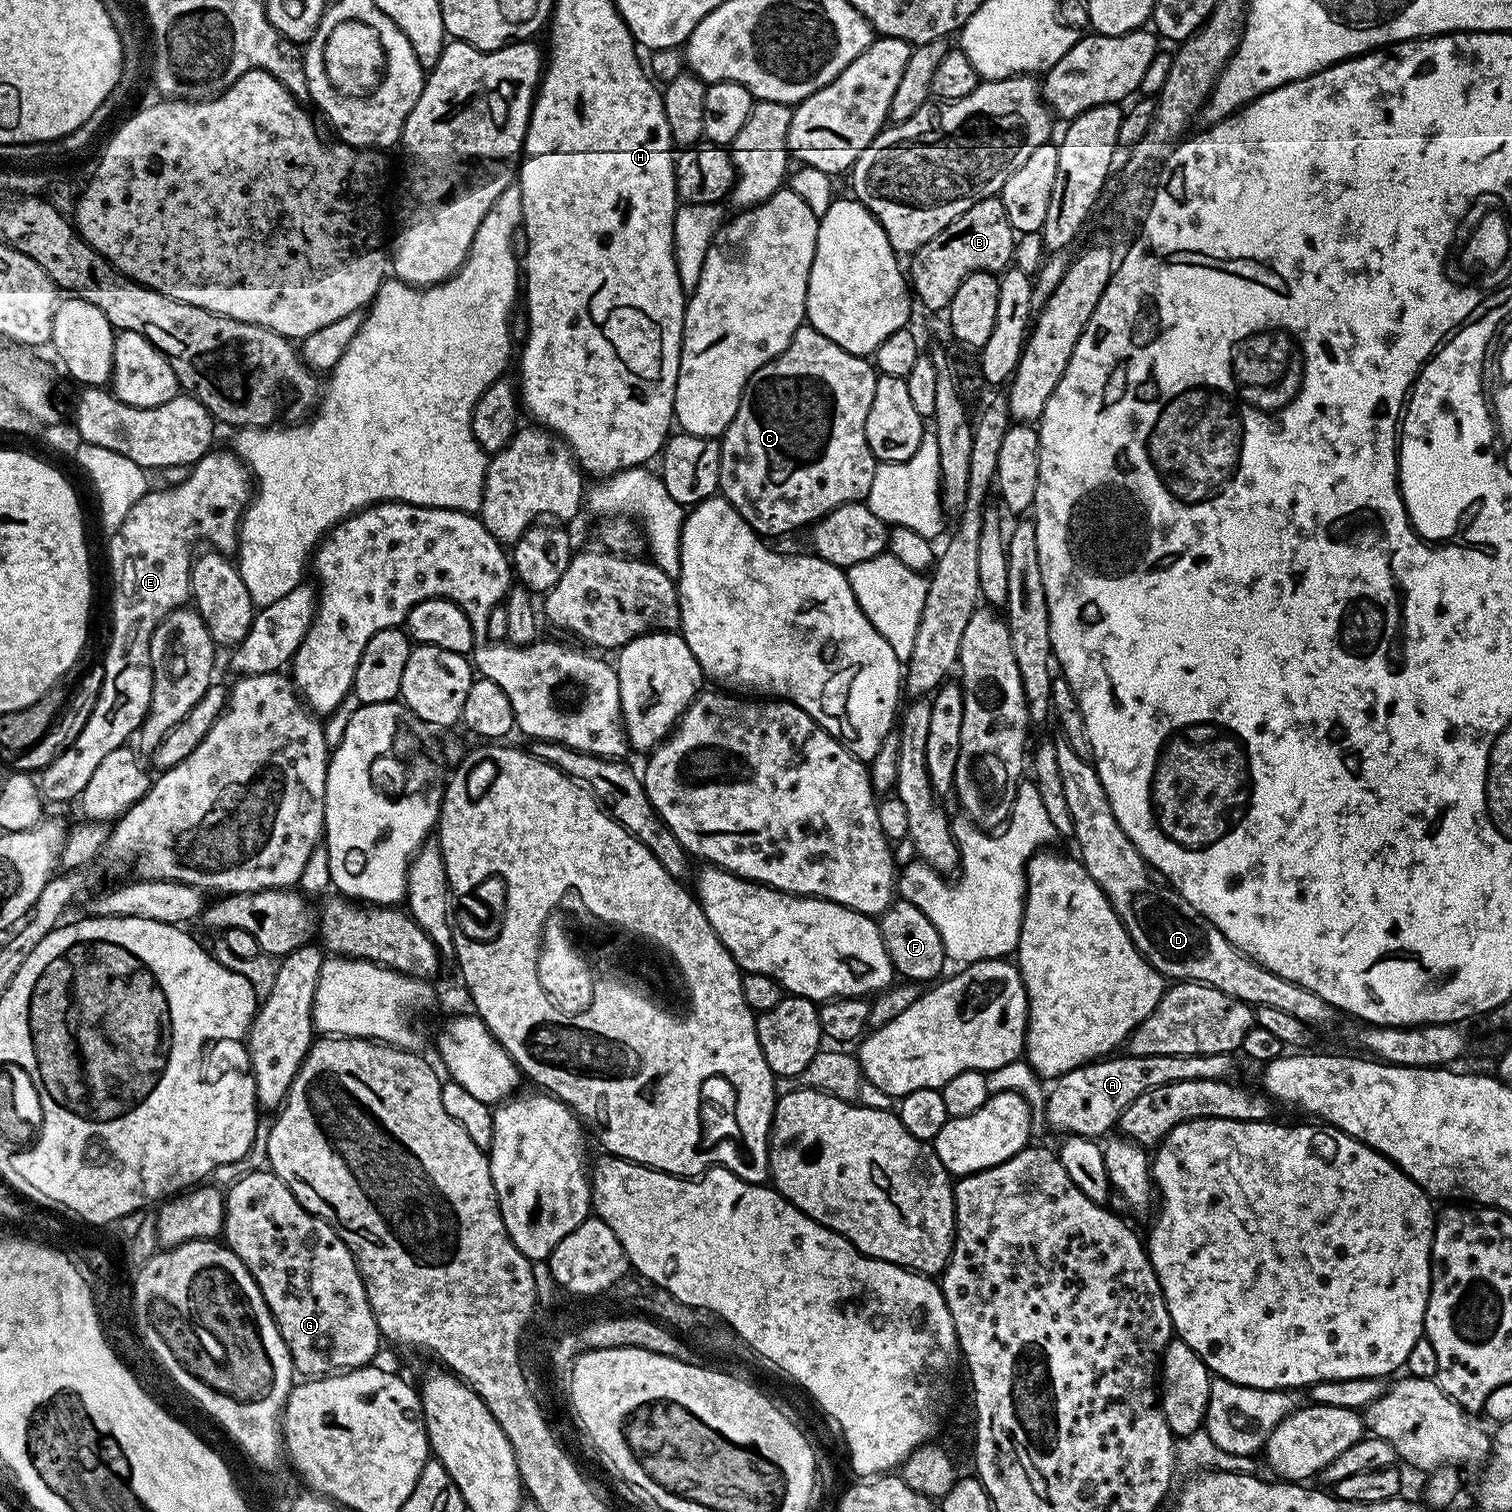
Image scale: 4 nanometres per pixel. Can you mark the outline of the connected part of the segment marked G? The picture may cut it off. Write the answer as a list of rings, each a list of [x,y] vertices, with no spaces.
[[[253,1170],[248,1172],[242,1178],[232,1180],[226,1188],[224,1198],[224,1231],[222,1240],[226,1247],[240,1259],[246,1266],[246,1270],[250,1270],[250,1274],[254,1278],[254,1282],[258,1286],[258,1290],[262,1294],[262,1298],[266,1302],[266,1306],[270,1310],[270,1314],[274,1318],[274,1322],[278,1326],[278,1330],[282,1334],[282,1338],[286,1342],[286,1346],[292,1355],[292,1366],[297,1373],[301,1372],[304,1378],[319,1378],[329,1374],[342,1372],[350,1368],[362,1368],[373,1363],[372,1360],[376,1356],[376,1351],[382,1345],[382,1337],[376,1319],[372,1313],[370,1302],[366,1298],[366,1288],[364,1279],[360,1276],[360,1271],[356,1265],[356,1259],[353,1258],[351,1250],[346,1246],[346,1242],[342,1242],[340,1235],[326,1223],[322,1218],[318,1218],[314,1214],[310,1214],[310,1210],[303,1208],[298,1202],[298,1198],[294,1198],[294,1194],[286,1186],[286,1182],[282,1182],[276,1177],[275,1172],[265,1170]]]

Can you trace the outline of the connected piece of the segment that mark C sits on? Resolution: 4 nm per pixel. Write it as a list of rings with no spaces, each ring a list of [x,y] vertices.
[[[802,326],[794,334],[794,338],[790,338],[790,342],[786,346],[786,350],[782,350],[782,354],[778,354],[770,362],[766,362],[758,369],[757,372],[748,379],[748,384],[744,388],[742,398],[738,402],[738,410],[734,414],[734,418],[730,422],[730,426],[724,431],[723,436],[719,437],[720,441],[720,486],[719,491],[722,493],[725,500],[731,502],[734,506],[734,510],[738,510],[738,514],[742,514],[744,521],[751,526],[755,532],[759,532],[761,537],[769,538],[768,536],[780,536],[783,532],[792,532],[795,528],[807,529],[809,526],[816,523],[817,520],[821,520],[823,516],[827,516],[829,512],[834,511],[836,508],[841,508],[844,504],[854,504],[865,499],[864,495],[869,495],[872,492],[872,483],[874,482],[874,474],[878,467],[878,461],[874,453],[870,450],[870,446],[866,442],[864,435],[866,434],[866,418],[870,414],[870,402],[874,402],[874,390],[876,389],[877,371],[874,367],[871,359],[863,356],[855,356],[850,354],[846,350],[842,350],[842,346],[838,346],[838,342],[830,342],[830,338],[826,338],[826,334],[819,332],[817,328],[811,326]]]

